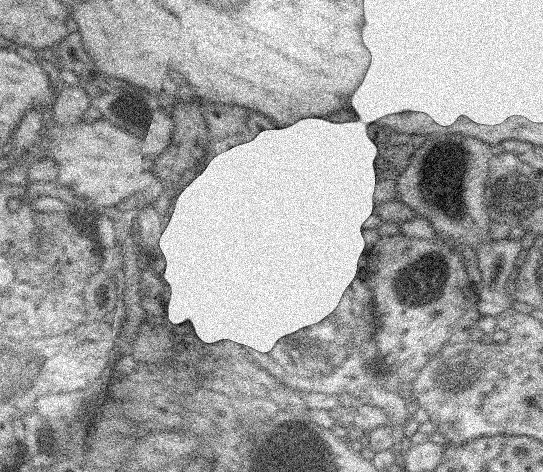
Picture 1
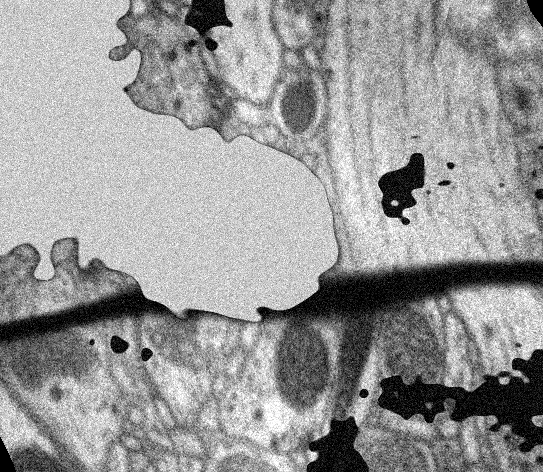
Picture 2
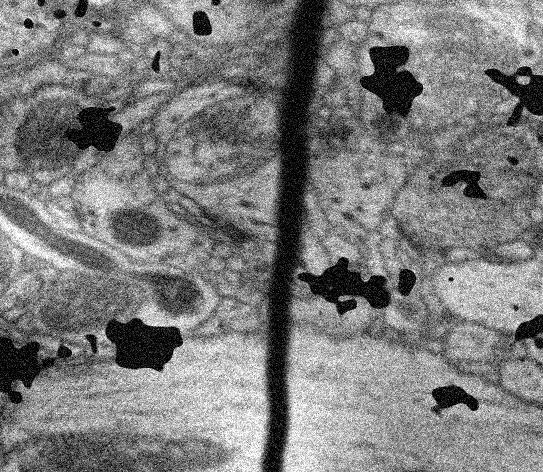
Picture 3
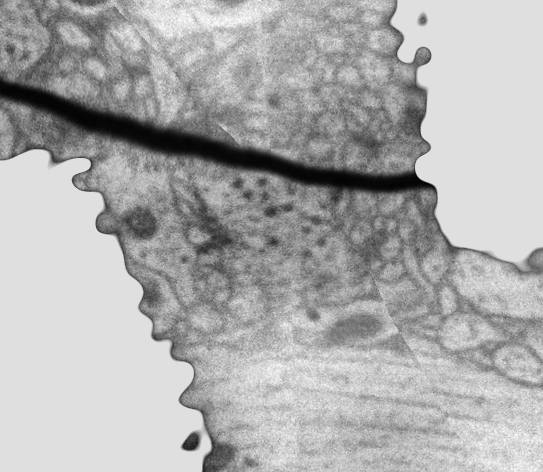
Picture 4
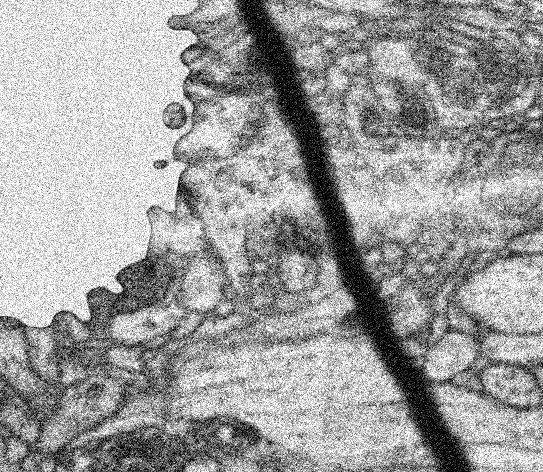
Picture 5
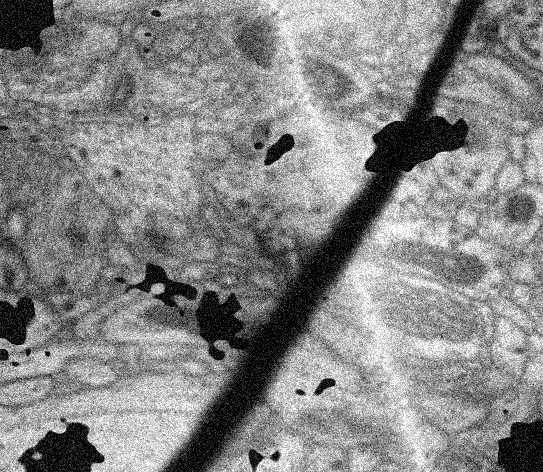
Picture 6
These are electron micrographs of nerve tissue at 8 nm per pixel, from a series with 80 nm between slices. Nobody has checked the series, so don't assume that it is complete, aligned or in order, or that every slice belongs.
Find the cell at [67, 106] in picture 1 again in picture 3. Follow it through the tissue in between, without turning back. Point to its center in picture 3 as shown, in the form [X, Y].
[468, 342]

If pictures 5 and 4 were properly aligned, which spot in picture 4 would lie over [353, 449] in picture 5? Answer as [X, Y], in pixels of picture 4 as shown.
[327, 455]

